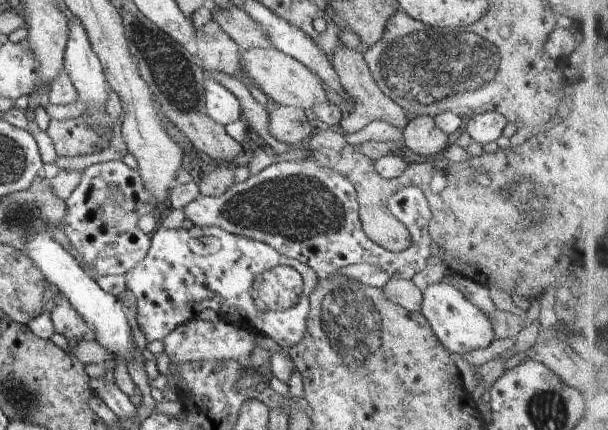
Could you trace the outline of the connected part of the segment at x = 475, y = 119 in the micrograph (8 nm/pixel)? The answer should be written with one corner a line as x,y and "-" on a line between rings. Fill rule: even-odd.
481,112
470,117
465,129
475,142
483,145
497,141
507,122
507,119
499,112

